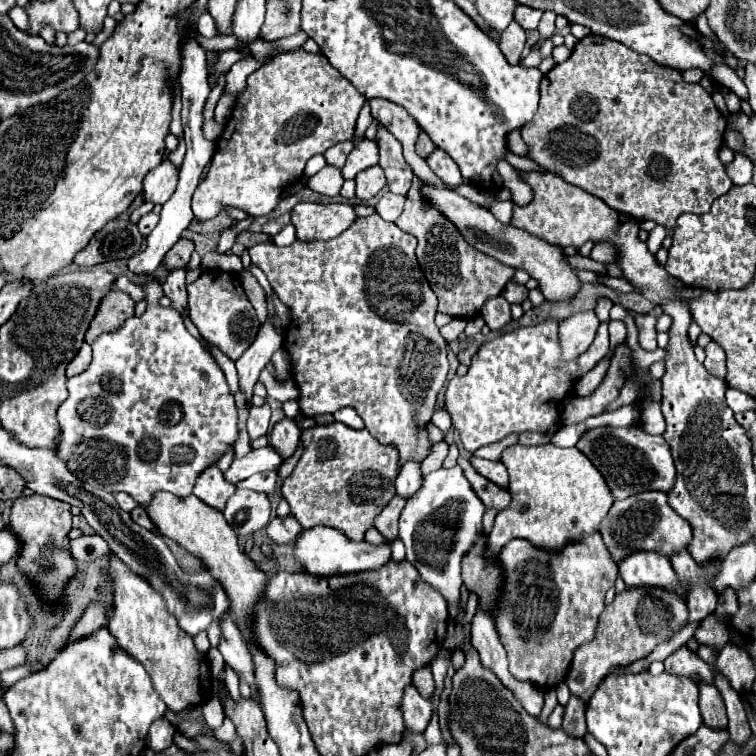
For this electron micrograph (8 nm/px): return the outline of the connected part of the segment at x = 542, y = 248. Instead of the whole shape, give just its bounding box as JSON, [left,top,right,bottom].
[420,181,582,303]

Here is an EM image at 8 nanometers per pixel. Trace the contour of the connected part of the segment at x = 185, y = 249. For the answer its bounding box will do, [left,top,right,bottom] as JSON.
[162,239,194,271]

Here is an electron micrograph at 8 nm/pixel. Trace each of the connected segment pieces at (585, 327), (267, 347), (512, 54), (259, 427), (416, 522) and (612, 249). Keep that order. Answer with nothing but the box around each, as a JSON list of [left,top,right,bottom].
[[560,311,600,361],[236,319,282,407],[500,21,526,65],[248,403,270,439],[398,465,484,603],[588,243,618,263]]

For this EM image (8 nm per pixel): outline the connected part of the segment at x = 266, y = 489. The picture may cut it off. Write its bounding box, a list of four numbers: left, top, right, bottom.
[236,469,278,495]

